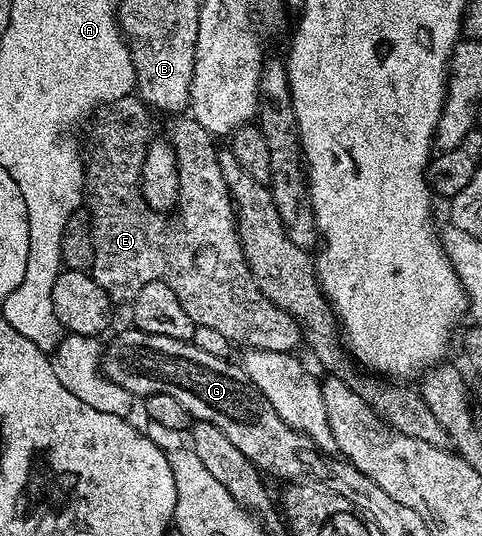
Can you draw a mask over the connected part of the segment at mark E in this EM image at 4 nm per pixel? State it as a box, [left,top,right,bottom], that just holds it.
[85,97,303,352]

